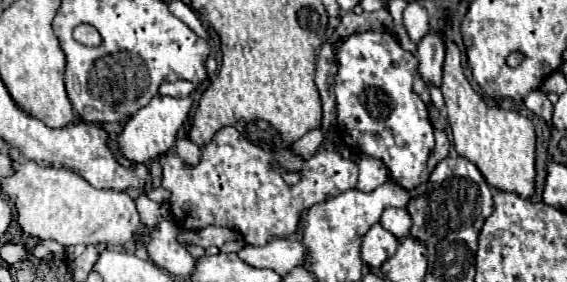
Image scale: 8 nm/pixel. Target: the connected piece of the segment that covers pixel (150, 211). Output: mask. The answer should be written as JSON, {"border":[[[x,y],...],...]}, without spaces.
{"border":[[[141,194],[137,198],[137,210],[139,210],[139,216],[141,216],[141,222],[147,224],[147,226],[153,226],[157,228],[157,224],[165,218],[171,218],[171,212],[169,212],[169,206],[167,204],[159,204],[159,202],[153,202],[147,198],[147,194]]]}

